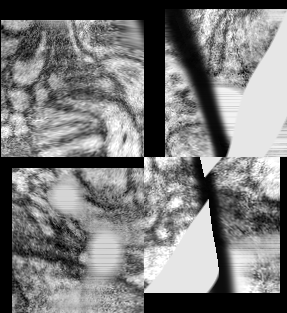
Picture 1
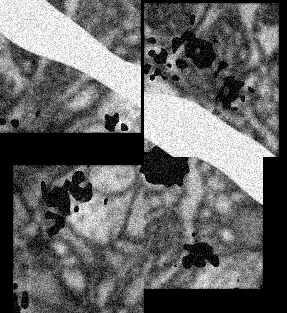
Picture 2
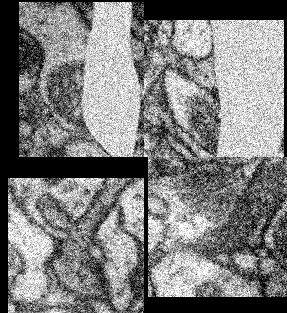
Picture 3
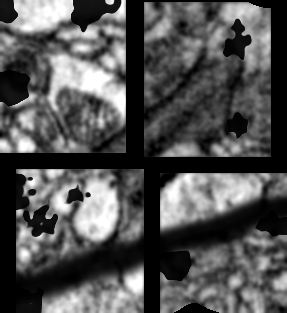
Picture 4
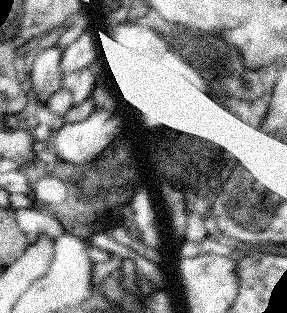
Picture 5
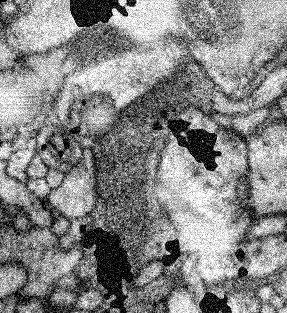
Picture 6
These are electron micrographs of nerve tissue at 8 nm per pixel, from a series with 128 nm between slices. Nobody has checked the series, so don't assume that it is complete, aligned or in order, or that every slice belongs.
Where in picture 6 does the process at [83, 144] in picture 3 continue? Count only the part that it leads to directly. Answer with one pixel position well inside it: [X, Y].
[79, 194]

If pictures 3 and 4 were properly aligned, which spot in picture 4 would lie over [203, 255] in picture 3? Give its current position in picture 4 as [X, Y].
[161, 137]

